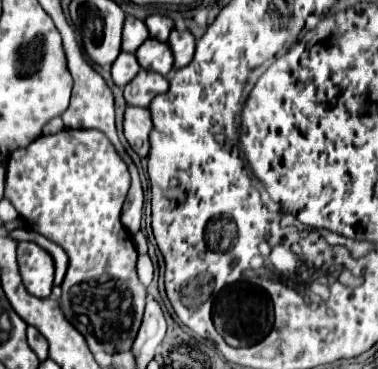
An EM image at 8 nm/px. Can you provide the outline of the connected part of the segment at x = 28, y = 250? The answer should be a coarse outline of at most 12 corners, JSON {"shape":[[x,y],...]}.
{"shape":[[36,243],[18,245],[24,287],[48,297],[54,259]]}

